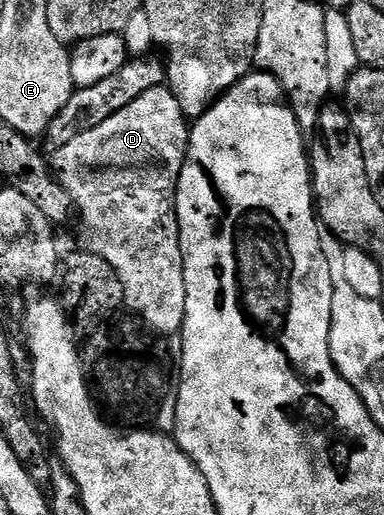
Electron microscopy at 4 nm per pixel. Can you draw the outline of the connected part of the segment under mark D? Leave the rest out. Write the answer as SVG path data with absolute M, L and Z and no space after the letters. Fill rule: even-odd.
M169 87L144 91L136 103L128 103L124 111L116 111L112 119L104 119L100 127L76 135L72 143L53 150L52 168L58 180L72 195L77 216L82 216L85 248L100 255L120 275L124 287L124 305L131 309L153 332L177 334L186 318L184 259L178 226L178 180L186 162L191 126Z

